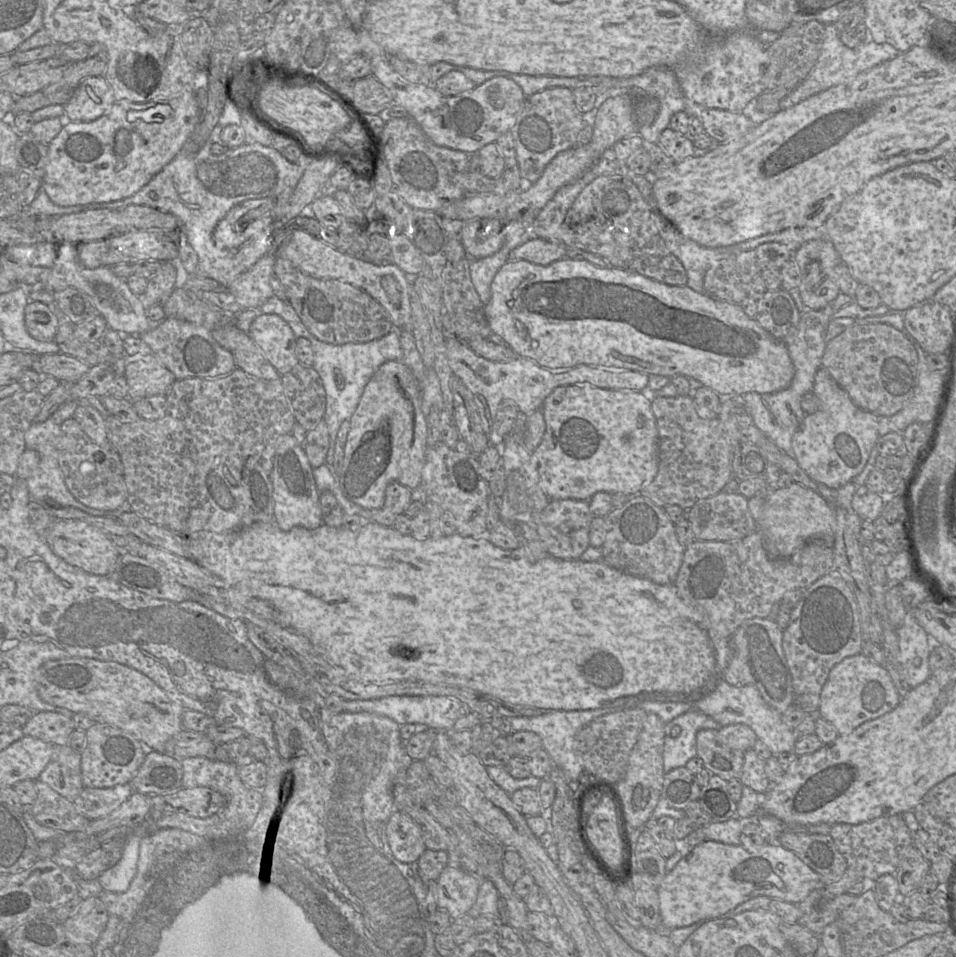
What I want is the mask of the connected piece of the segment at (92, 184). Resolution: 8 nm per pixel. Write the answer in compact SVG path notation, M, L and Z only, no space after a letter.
M205 90L185 91L148 102L116 101L109 111L91 122L67 121L48 144L48 161L41 190L58 206L107 203L130 197L170 163L190 140L206 107Z

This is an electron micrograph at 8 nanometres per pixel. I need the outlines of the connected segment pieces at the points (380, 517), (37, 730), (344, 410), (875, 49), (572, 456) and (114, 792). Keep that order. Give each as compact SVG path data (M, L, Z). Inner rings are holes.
M397 482L388 484L385 501L380 509L371 509L371 520L385 527L392 527L395 519L404 514L412 502L412 491Z
M54 711L35 713L23 726L23 733L54 746L68 745L74 725L70 718Z
M275 295L261 305L258 311L280 316L288 323L297 338L306 338L311 343L314 351L313 368L319 374L326 392L326 409L323 420L328 426L330 435L330 448L326 462L332 471L334 465L333 452L337 433L341 424L344 421L349 421L356 410L366 384L382 364L389 361L401 361L402 359L403 352L399 340L399 331L393 329L383 337L365 343L333 345L317 339L303 324L294 308Z
M834 24L825 25L825 29L823 47L815 66L804 81L778 103L775 110L784 110L795 106L798 103L833 86L846 82L885 61L894 59L900 54L896 48L889 44L878 44L875 42L862 42L856 48L848 48L841 42L839 37L840 33L835 28Z
M575 384L555 388L545 399L541 407L546 429L541 443L531 453L533 466L535 466L539 474L540 485L549 499L589 500L595 493L601 491L610 494L639 495L640 491L653 481L658 471L658 430L656 419L651 409L652 400L649 397L649 390L604 389L593 387L589 384Z
M128 784L109 788L84 787L73 800L76 810L89 820L96 820L116 810L132 794Z

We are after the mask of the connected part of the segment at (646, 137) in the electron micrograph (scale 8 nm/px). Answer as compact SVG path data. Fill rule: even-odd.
M437 62L430 65L430 85L434 84L446 73L450 71L458 71L470 79L476 86L483 84L485 81L494 77L504 77L514 81L519 85L526 97L537 92L553 87L566 87L571 90L578 87L591 87L595 95L608 92L608 98L617 95L631 95L634 99L638 96L643 98L653 98L659 103L659 112L655 120L640 128L638 135L641 136L646 144L658 143L659 137L663 130L669 127L671 117L680 111L687 111L690 103L686 100L678 80L678 70L667 67L649 68L643 73L626 78L614 78L607 76L592 76L592 77L557 77L557 76L531 76L524 74L514 74L506 71L486 71L470 67L456 66L447 62Z

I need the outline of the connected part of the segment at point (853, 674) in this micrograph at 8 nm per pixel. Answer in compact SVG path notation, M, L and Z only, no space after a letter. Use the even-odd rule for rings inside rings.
M859 653L843 659L830 670L821 690L818 710L838 735L847 735L861 724L891 712L900 700L887 670Z

